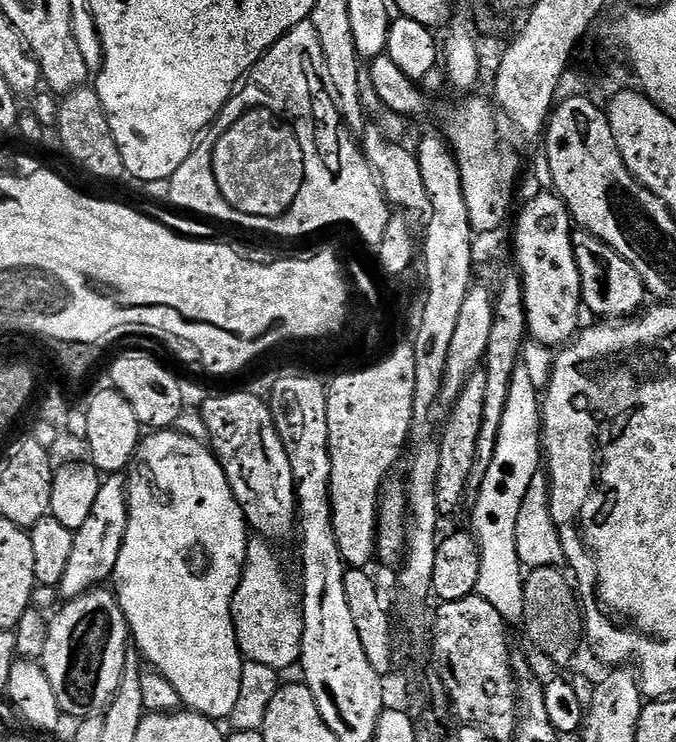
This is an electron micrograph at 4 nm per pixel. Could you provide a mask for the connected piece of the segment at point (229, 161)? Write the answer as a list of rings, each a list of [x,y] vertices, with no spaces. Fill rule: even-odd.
[[[256,107],[256,108],[248,108],[244,110],[244,114],[240,115],[220,136],[220,138],[215,142],[214,146],[211,145],[210,151],[212,153],[212,165],[214,166],[214,174],[215,174],[215,181],[218,182],[219,189],[224,194],[224,197],[229,202],[230,206],[234,206],[236,210],[242,213],[248,213],[251,216],[279,216],[281,213],[283,213],[286,209],[290,207],[290,205],[293,204],[294,198],[297,197],[298,191],[300,191],[302,186],[302,178],[305,177],[305,155],[302,153],[302,148],[300,146],[300,143],[297,140],[297,134],[295,130],[293,130],[291,124],[289,124],[286,120],[284,120],[283,117],[280,117],[277,115],[276,112],[270,111],[270,109],[266,107]],[[276,188],[278,191],[280,191],[281,200],[279,200],[278,197],[275,196]]]

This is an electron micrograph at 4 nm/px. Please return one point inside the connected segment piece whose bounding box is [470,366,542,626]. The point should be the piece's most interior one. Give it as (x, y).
(518, 453)

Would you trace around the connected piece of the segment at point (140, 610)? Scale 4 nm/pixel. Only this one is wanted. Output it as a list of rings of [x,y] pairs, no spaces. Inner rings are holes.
[[[152,430],[141,439],[136,453],[132,455],[132,463],[126,469],[128,521],[126,522],[125,537],[122,548],[118,553],[118,562],[114,573],[114,595],[122,614],[128,623],[131,643],[140,652],[143,663],[149,669],[156,669],[165,676],[166,681],[178,692],[178,698],[185,709],[201,712],[211,720],[220,722],[231,714],[238,699],[242,668],[245,659],[240,655],[240,647],[236,641],[236,627],[232,621],[232,599],[238,590],[238,582],[242,578],[242,570],[246,562],[246,554],[250,543],[248,520],[244,516],[242,506],[238,506],[238,498],[234,498],[234,490],[230,490],[230,482],[222,470],[215,452],[203,439],[195,440],[184,432],[177,430]]]

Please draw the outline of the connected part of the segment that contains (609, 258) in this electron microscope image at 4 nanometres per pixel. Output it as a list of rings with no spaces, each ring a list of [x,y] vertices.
[[[583,230],[572,233],[574,258],[578,262],[578,274],[582,278],[582,294],[580,299],[583,307],[593,312],[593,317],[604,320],[623,320],[637,315],[645,307],[646,289],[638,270],[622,254],[610,250],[602,238],[594,238],[594,234]]]

